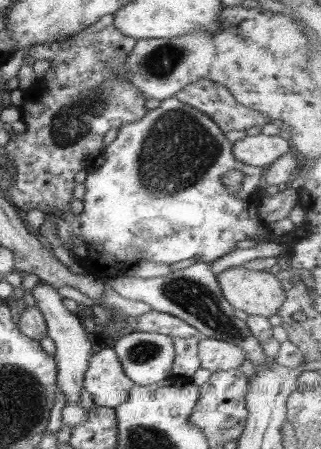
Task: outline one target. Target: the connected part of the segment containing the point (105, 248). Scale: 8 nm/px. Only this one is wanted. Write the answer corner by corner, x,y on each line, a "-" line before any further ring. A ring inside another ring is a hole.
169,97
163,99
159,107
155,109
149,109
147,114
141,118
141,120
133,123
123,125
118,128
117,137
109,145
106,146
103,152
105,162
100,166
95,166
93,171
87,169
87,178
85,178
85,196
83,196
83,212
73,216
71,219
64,221
60,214
55,216
55,233
59,234
62,240
61,248
65,247
68,253
72,252
74,246
73,239
80,239
80,244
86,249
86,256
84,258
75,259
83,267
89,275
99,276
119,276
125,274
126,270
133,267
136,263
142,261
157,262
171,266
172,264
181,262
183,260
191,260
195,258
197,262
211,263
217,258
221,258
225,254
229,254
233,250
236,250
240,245
254,245
264,243
273,238
268,227
262,223
258,218
258,204
260,198
257,194
257,189
260,187
261,176
263,167
249,166
249,164
243,164
235,158
233,154
233,144
225,137
225,132
217,126
217,123
213,122
213,119
206,115
201,110
193,108
190,104
181,102
177,97
-
231,170
239,170
243,172
245,179
243,180
242,188
238,194
230,194
220,182
220,177
226,172

